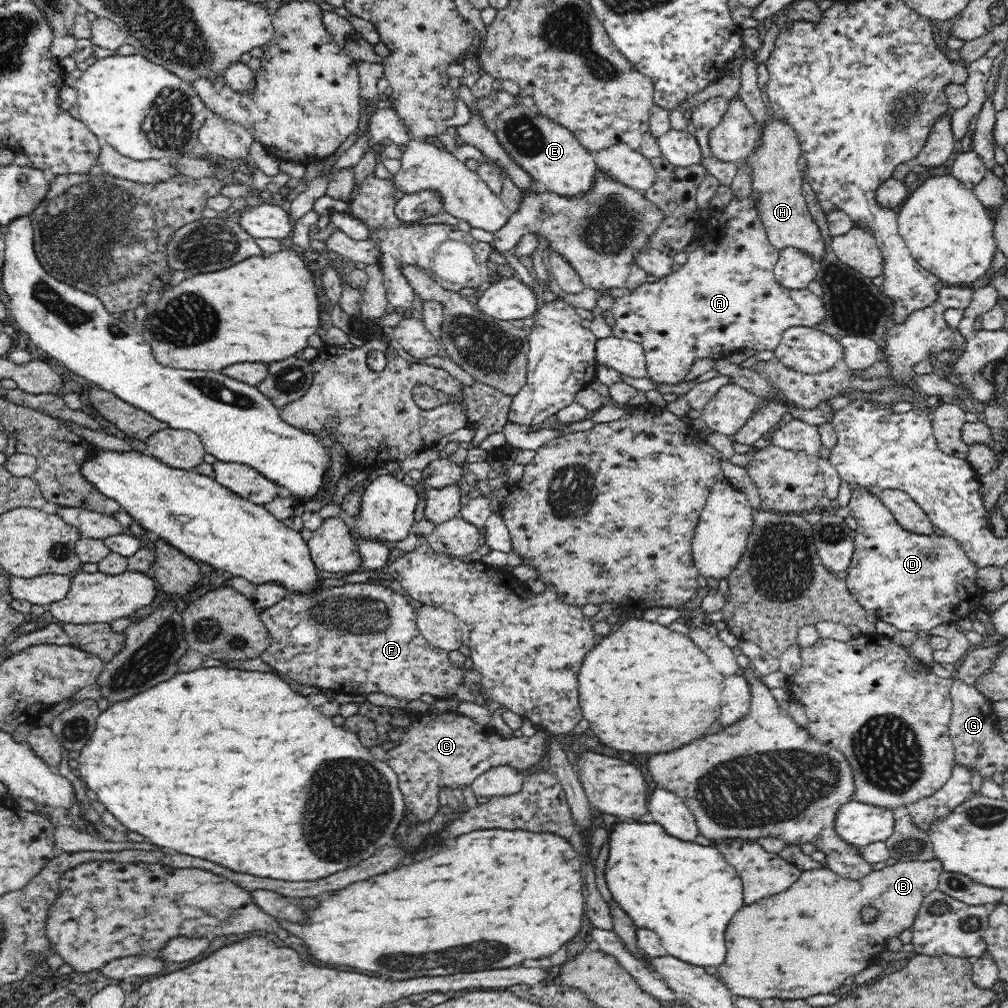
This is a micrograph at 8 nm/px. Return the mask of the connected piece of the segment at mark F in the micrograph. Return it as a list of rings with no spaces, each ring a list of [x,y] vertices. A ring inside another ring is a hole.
[[[337,582],[328,583],[325,587],[318,588],[316,592],[310,592],[305,594],[304,592],[291,592],[286,597],[281,598],[277,603],[274,603],[271,607],[264,607],[262,610],[258,610],[258,614],[261,616],[261,620],[265,623],[265,627],[268,629],[270,635],[272,635],[272,642],[270,646],[261,654],[262,662],[266,663],[270,668],[276,670],[282,674],[286,674],[296,680],[300,684],[307,684],[308,686],[315,686],[319,688],[330,689],[335,692],[344,694],[384,694],[384,696],[392,696],[392,698],[399,698],[404,702],[412,702],[412,700],[418,700],[428,694],[433,696],[437,700],[454,700],[458,704],[478,704],[493,709],[495,706],[494,700],[491,700],[486,687],[482,683],[468,683],[466,682],[466,666],[457,666],[452,663],[449,658],[449,651],[433,647],[419,632],[417,625],[417,616],[419,611],[410,605],[410,602],[405,598],[403,592],[394,592],[385,585],[376,585],[373,582],[367,582],[365,584],[341,584]],[[483,694],[483,699],[486,703],[480,702],[478,696]]]

